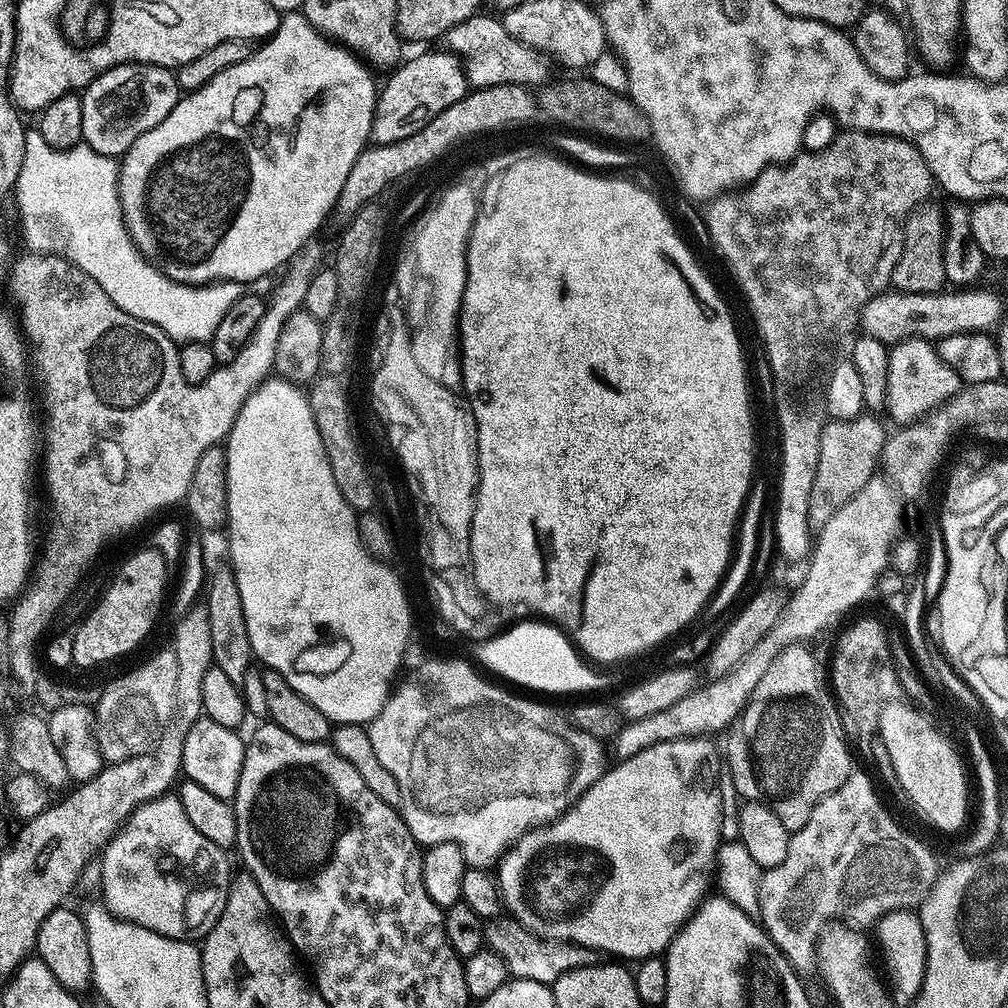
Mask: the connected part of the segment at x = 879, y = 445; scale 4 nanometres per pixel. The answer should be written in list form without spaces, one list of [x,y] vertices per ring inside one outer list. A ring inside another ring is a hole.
[[[861,414],[849,420],[829,419],[822,430],[818,462],[814,482],[810,486],[810,506],[808,507],[808,527],[819,530],[838,514],[838,510],[858,490],[865,488],[877,475],[884,455],[886,431],[872,414]]]

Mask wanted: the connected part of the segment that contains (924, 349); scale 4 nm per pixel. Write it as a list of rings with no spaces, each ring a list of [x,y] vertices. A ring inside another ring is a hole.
[[[913,338],[900,344],[891,345],[890,370],[886,374],[886,416],[896,426],[907,426],[923,420],[929,412],[939,408],[954,394],[958,394],[962,381],[946,362],[937,354],[929,341]]]

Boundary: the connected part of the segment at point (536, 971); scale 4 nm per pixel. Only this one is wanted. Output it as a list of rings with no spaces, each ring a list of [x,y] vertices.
[[[501,914],[491,917],[484,926],[484,939],[487,947],[496,952],[506,962],[509,973],[515,979],[529,980],[551,986],[562,974],[570,970],[585,968],[601,963],[601,953],[581,944],[571,944],[568,940],[545,940],[544,937],[526,930],[511,915]]]

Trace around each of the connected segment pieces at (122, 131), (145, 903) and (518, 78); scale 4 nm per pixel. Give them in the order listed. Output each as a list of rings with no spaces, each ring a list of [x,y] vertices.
[[[119,64],[110,70],[95,76],[88,87],[83,89],[80,101],[82,102],[82,134],[83,143],[88,144],[98,154],[106,154],[113,158],[123,157],[128,147],[137,140],[146,130],[158,126],[162,118],[174,110],[174,106],[181,98],[181,90],[176,81],[175,71],[171,68],[154,66],[153,64]]]
[[[165,794],[157,800],[147,800],[132,811],[132,815],[120,825],[119,832],[102,849],[99,860],[103,907],[120,920],[154,930],[166,938],[203,941],[226,906],[228,885],[234,875],[233,869],[228,869],[228,860],[224,856],[227,856],[225,849],[214,846],[214,842],[209,842],[194,830],[190,818],[186,818],[182,810],[179,795]]]
[[[477,14],[466,18],[466,22],[458,22],[458,26],[449,30],[446,37],[447,51],[458,57],[469,85],[473,89],[503,84],[543,85],[549,79],[545,57],[511,36],[497,17],[495,20],[484,15]]]

